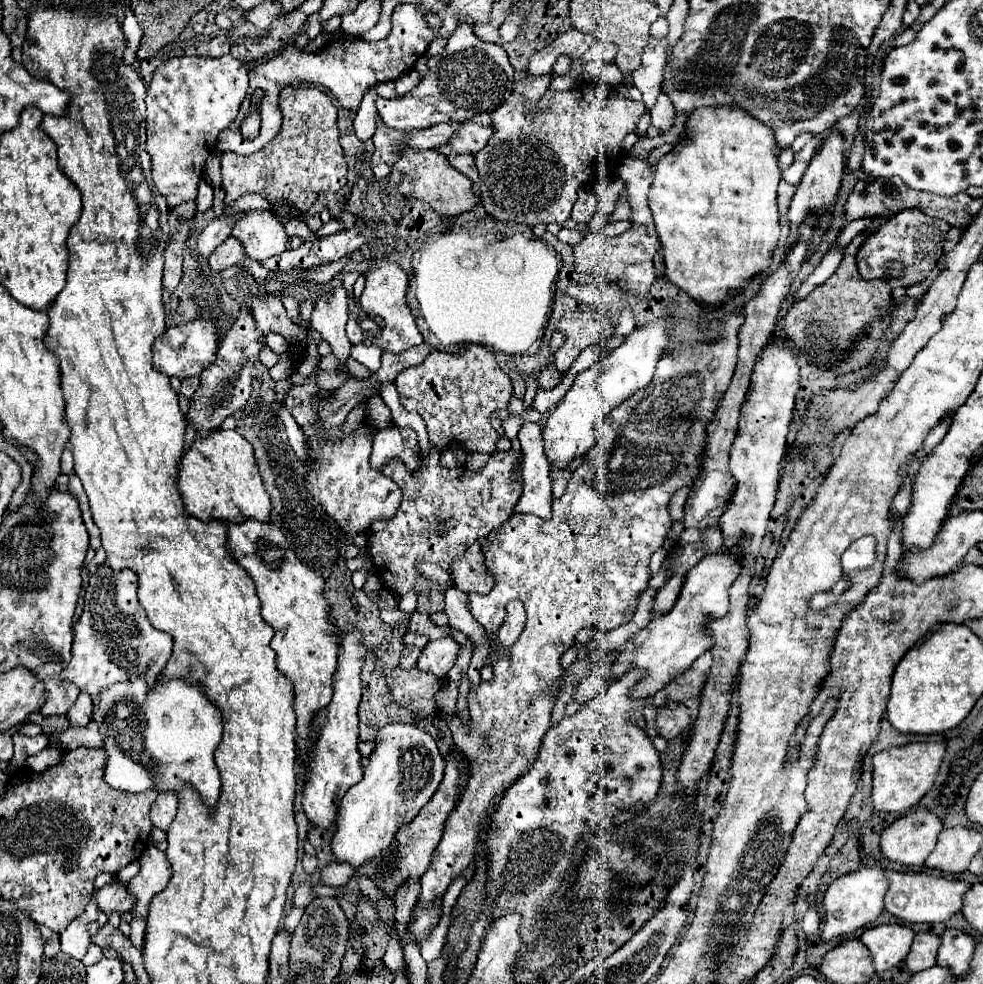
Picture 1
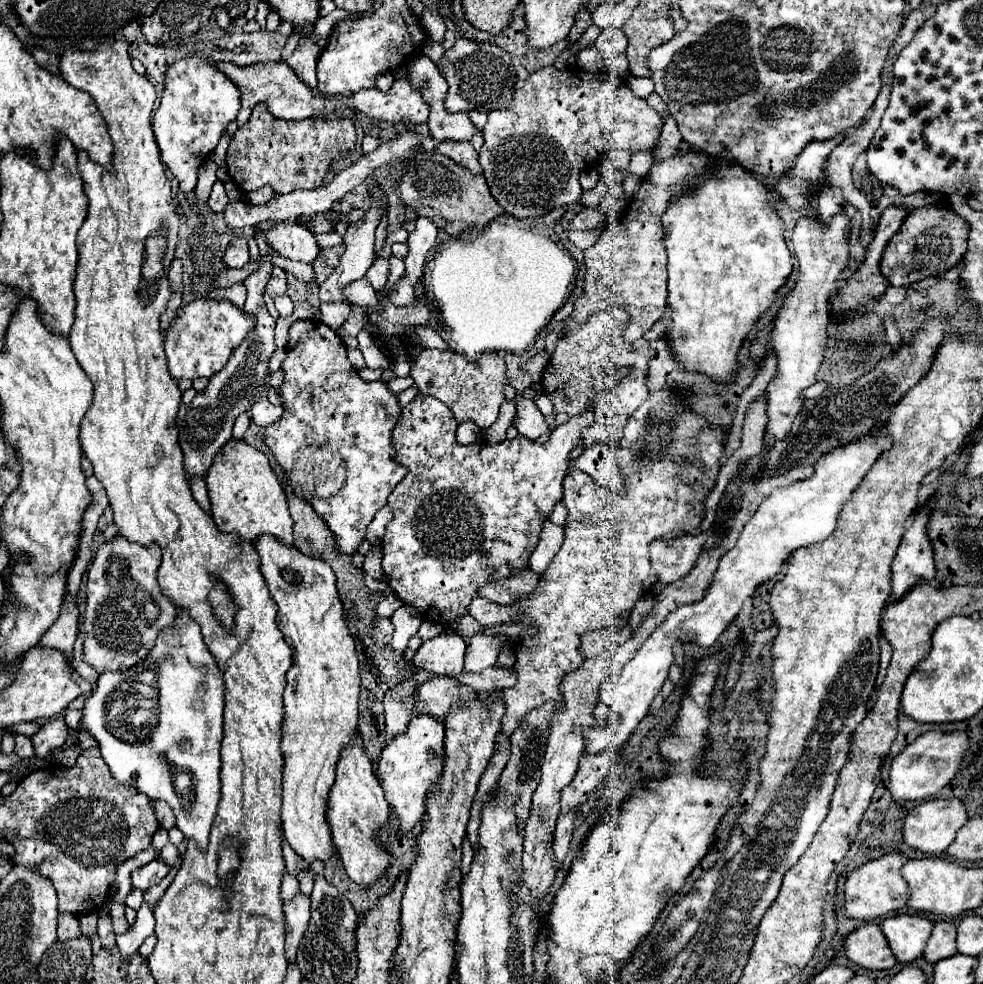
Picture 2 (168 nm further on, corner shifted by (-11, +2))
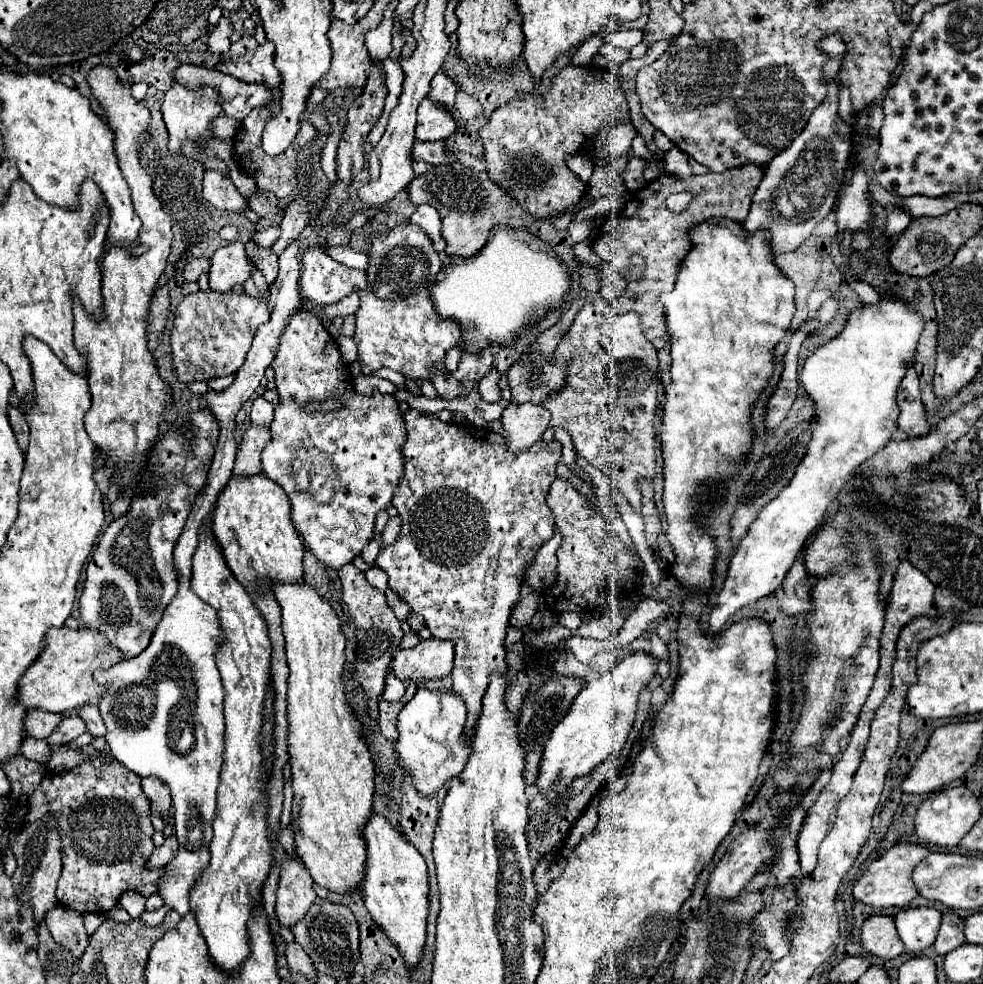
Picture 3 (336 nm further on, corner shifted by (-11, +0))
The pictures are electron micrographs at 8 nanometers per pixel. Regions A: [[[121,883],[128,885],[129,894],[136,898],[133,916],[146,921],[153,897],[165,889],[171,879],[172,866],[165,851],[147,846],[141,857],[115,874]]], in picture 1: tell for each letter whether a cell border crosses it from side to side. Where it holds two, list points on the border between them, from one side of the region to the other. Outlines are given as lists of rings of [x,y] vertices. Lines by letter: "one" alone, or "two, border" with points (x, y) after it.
A: two, border (138, 859), (139, 868), (128, 884)

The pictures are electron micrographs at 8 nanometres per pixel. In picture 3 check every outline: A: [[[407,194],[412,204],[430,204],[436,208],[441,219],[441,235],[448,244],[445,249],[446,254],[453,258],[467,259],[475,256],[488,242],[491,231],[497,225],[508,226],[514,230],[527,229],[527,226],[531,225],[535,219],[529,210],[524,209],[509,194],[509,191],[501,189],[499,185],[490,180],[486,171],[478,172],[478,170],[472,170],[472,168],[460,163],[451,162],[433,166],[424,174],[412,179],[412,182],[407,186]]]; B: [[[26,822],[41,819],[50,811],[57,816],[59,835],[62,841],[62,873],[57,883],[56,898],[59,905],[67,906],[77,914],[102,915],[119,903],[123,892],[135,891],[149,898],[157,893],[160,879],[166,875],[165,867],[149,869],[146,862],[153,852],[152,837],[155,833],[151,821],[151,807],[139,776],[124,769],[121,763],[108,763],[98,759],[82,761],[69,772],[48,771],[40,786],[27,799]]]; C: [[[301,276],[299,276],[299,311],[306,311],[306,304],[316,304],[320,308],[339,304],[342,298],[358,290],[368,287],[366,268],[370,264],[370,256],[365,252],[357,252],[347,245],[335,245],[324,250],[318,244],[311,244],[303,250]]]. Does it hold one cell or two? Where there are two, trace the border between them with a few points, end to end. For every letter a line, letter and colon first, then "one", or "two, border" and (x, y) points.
A: one
B: one
C: two, border (325, 250), (337, 261), (364, 271)

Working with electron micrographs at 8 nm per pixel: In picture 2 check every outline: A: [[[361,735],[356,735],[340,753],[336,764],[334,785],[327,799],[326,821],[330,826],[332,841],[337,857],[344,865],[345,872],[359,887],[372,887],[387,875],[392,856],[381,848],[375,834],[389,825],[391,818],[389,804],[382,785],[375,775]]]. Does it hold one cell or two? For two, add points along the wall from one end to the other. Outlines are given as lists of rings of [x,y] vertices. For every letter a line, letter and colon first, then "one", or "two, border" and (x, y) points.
A: one

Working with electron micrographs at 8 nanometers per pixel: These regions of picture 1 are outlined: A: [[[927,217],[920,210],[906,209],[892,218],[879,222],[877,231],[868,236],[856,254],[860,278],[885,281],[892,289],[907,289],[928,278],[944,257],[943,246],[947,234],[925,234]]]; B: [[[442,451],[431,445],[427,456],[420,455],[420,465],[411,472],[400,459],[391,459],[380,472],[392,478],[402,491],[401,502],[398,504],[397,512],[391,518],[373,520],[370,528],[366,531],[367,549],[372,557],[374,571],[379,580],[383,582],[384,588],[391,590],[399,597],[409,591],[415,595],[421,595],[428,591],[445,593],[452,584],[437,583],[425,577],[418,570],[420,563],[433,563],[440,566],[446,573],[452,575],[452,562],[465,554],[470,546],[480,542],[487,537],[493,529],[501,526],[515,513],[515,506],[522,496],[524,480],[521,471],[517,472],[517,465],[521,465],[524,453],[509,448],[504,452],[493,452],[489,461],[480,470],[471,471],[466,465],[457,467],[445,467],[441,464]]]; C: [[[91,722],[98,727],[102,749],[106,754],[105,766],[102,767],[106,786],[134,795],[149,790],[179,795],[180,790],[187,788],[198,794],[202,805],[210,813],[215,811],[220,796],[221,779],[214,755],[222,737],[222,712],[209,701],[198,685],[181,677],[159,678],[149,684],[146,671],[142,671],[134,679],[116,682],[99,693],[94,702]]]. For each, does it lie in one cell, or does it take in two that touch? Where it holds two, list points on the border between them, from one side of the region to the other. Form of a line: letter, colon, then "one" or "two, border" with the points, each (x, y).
A: one
B: one
C: one

